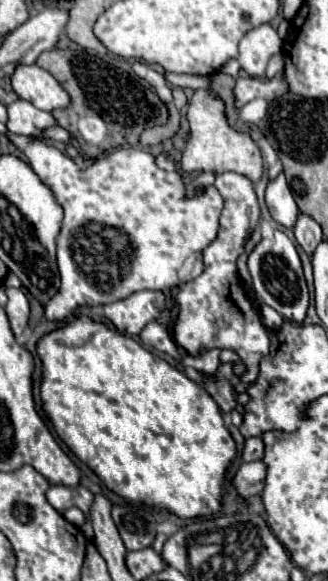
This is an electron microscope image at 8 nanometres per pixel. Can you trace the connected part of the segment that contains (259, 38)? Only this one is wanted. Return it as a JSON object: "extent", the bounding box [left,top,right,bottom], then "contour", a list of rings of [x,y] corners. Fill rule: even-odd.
{"extent":[237,23,283,77],"contour":[[[265,23],[261,27],[251,29],[241,39],[237,61],[249,77],[263,77],[269,59],[275,53],[281,53],[281,47],[283,41],[279,39],[277,31],[269,23]]]}

